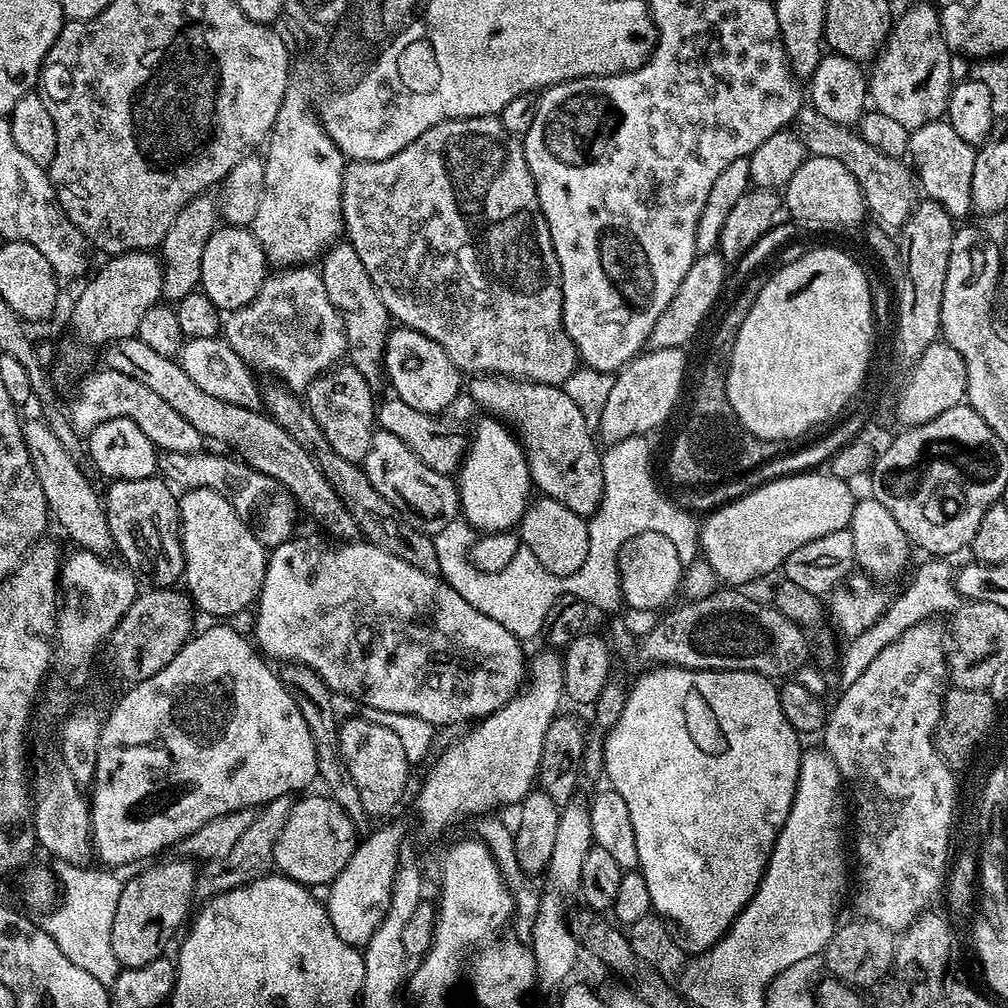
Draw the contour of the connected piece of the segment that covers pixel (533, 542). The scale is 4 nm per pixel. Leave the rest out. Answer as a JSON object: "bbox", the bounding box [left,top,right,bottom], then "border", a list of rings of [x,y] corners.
{"bbox":[519,496,590,576],"border":[[[540,496],[531,501],[519,522],[519,532],[523,547],[528,548],[539,564],[555,576],[573,576],[585,564],[590,552],[588,520],[556,499]]]}

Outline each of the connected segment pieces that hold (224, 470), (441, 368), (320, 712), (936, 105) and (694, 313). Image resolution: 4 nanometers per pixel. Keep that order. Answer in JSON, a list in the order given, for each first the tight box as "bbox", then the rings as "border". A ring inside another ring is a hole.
[{"bbox":[158,451,298,549],"border":[[[161,451],[158,456],[159,475],[180,490],[212,488],[218,494],[222,494],[234,506],[236,513],[245,520],[249,530],[259,538],[265,549],[277,548],[282,542],[293,539],[297,531],[295,528],[298,508],[291,499],[283,498],[283,501],[280,498],[281,493],[278,491],[276,480],[254,470],[240,458],[231,460],[228,456],[219,456],[216,452],[208,451]]]},{"bbox":[383,326,462,413],"border":[[[396,326],[388,333],[385,343],[383,371],[386,380],[392,383],[395,399],[406,402],[406,406],[414,406],[414,410],[443,413],[443,408],[448,408],[456,400],[460,392],[462,373],[450,362],[446,350],[438,346],[426,334],[413,328]]]},{"bbox":[278,663,370,829],"border":[[[285,663],[284,669],[279,669],[278,675],[296,699],[298,710],[302,710],[302,718],[306,718],[306,726],[310,726],[310,738],[314,738],[314,750],[316,751],[316,774],[319,783],[324,783],[323,791],[350,818],[353,829],[367,829],[370,818],[362,806],[362,798],[358,794],[358,786],[354,786],[354,778],[350,778],[350,770],[346,770],[346,762],[342,758],[340,749],[340,724],[338,715],[332,701],[333,691],[328,684],[314,670],[310,670],[305,664]]]},{"bbox":[867,3,954,130],"border":[[[931,3],[916,4],[901,16],[899,13],[890,38],[871,61],[867,73],[871,107],[909,130],[941,119],[948,111],[954,83],[952,59],[954,53],[940,28],[940,14]]]},{"bbox":[647,251,729,348],"border":[[[719,251],[702,252],[686,270],[686,278],[682,278],[682,286],[678,286],[678,294],[670,298],[670,306],[654,322],[654,330],[650,334],[647,347],[654,348],[684,348],[696,336],[696,331],[704,324],[708,311],[716,304],[720,291],[724,288],[724,275],[727,274],[729,265]]]}]

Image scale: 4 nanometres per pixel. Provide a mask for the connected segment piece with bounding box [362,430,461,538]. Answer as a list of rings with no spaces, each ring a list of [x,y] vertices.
[[[379,430],[373,432],[370,450],[366,450],[362,467],[370,478],[370,486],[374,486],[374,490],[378,490],[378,494],[382,494],[382,498],[386,498],[386,502],[390,502],[390,506],[394,506],[394,510],[410,522],[410,526],[425,536],[434,538],[449,522],[454,522],[461,515],[457,481],[452,476],[430,470],[430,466],[426,466],[426,462],[422,462],[422,458],[418,458],[406,442],[394,438],[394,434]]]

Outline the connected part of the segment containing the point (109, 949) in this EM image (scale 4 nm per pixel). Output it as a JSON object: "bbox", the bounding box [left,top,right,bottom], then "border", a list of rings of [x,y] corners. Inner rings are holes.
{"bbox":[42,862,124,986],"border":[[[63,862],[55,865],[55,874],[62,885],[62,899],[42,920],[42,927],[54,942],[58,942],[58,950],[62,950],[74,966],[82,966],[86,974],[110,986],[121,970],[118,958],[114,958],[114,946],[110,946],[110,930],[114,930],[114,910],[118,910],[124,880],[112,873],[115,871],[92,867]]]}

